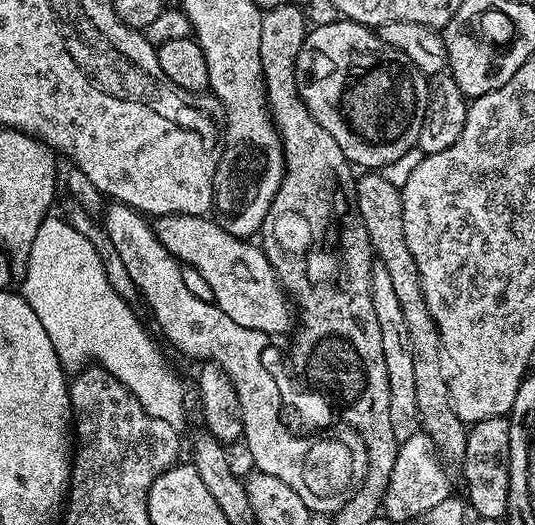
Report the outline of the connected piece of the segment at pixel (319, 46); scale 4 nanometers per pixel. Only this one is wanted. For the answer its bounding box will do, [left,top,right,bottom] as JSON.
[295,20,428,172]

